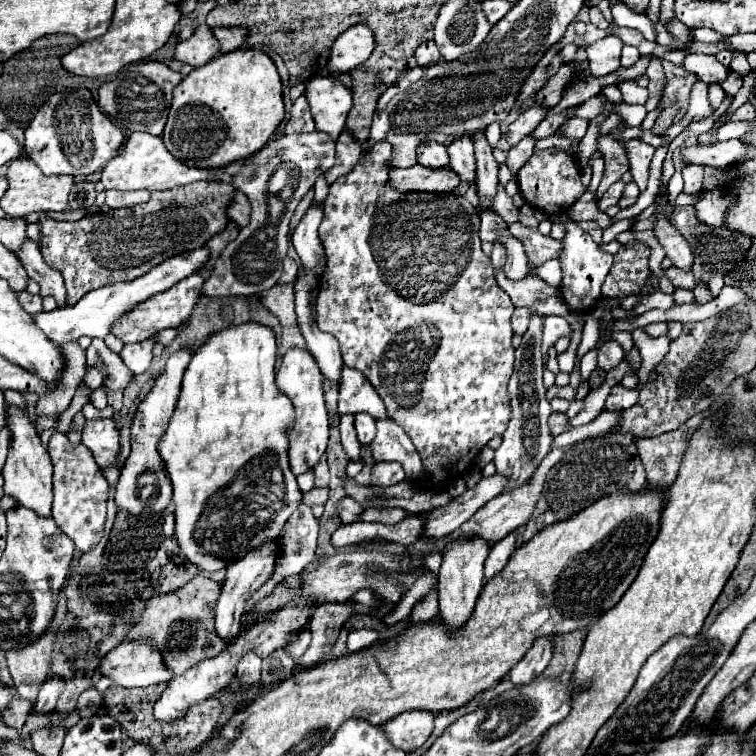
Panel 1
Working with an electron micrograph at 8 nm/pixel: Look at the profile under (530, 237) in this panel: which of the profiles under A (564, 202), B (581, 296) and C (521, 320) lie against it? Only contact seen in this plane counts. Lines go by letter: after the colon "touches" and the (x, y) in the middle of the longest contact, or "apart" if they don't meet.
A: apart
B: touches (561, 249)
C: apart

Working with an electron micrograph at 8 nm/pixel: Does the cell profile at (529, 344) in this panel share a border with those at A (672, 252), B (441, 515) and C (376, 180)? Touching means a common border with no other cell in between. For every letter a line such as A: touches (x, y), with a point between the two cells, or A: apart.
A: apart
B: touches (505, 477)
C: touches (508, 392)

